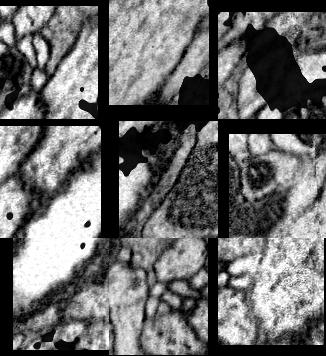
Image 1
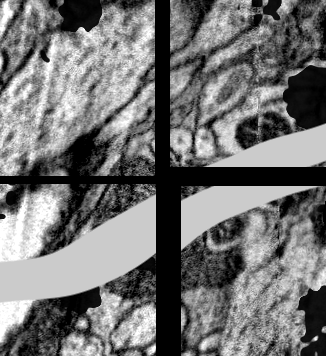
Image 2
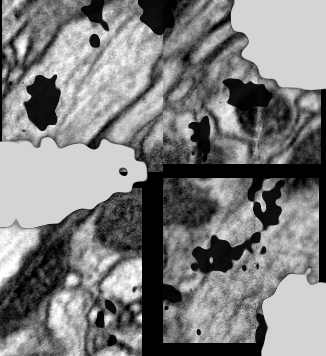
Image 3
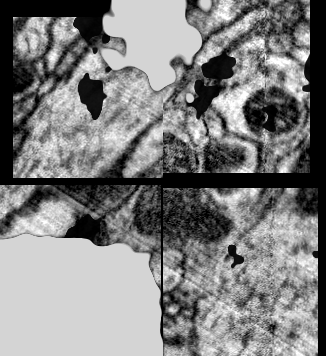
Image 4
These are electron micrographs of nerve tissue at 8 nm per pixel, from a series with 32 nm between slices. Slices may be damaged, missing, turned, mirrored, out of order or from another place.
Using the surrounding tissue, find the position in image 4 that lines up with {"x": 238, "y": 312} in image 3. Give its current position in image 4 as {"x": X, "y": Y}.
{"x": 254, "y": 328}

